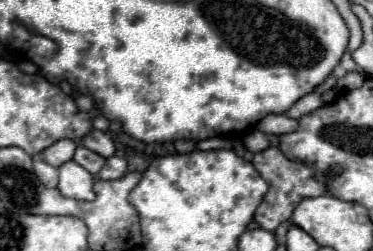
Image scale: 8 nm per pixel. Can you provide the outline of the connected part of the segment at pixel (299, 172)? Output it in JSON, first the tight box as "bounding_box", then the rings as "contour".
{"bounding_box":[252,147,326,231],"contour":[[[268,147],[260,153],[256,153],[252,163],[254,163],[256,171],[260,173],[260,177],[268,183],[268,193],[264,195],[262,203],[258,205],[258,209],[254,213],[254,221],[266,231],[276,231],[276,227],[282,221],[290,221],[290,215],[292,215],[294,207],[302,199],[318,197],[318,195],[326,193],[326,185],[314,177],[314,171],[308,165],[286,159],[278,147]]]}

